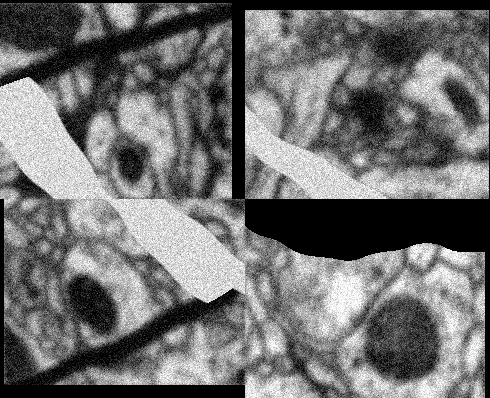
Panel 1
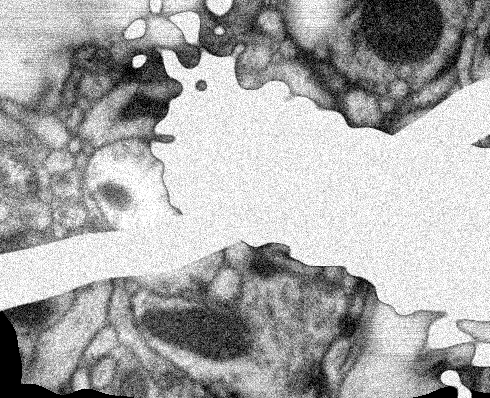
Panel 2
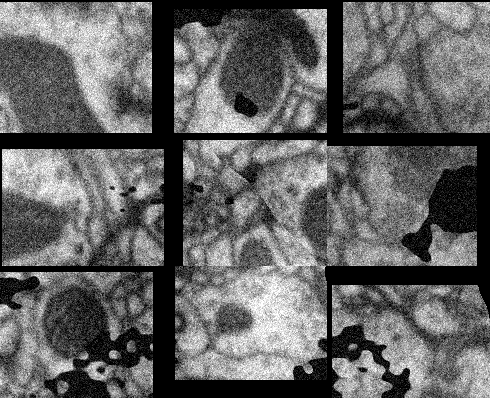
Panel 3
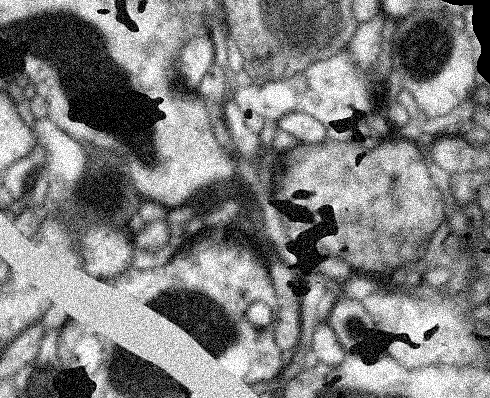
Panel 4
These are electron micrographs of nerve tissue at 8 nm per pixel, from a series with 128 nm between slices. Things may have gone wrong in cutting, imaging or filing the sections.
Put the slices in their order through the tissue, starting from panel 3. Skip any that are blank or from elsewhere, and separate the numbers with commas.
3, 4, 2, 1

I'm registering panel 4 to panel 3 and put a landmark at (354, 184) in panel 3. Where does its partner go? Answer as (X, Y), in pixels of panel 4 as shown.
(223, 24)

